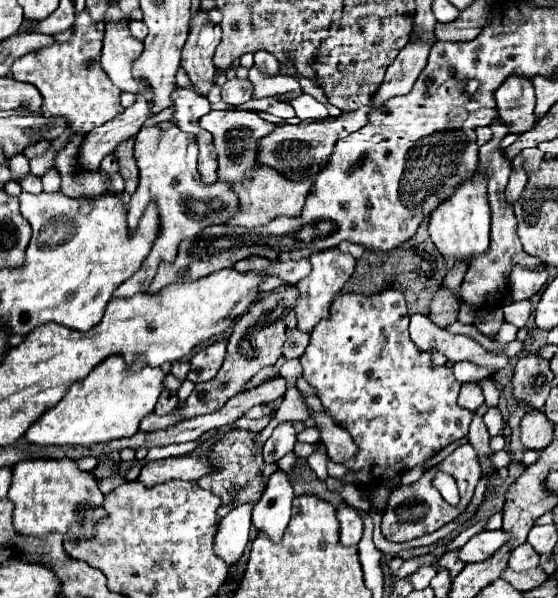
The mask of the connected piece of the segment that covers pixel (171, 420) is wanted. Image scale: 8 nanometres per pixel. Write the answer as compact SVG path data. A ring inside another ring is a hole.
M178 407L174 413L170 415L156 415L156 413L150 413L146 415L142 421L140 421L140 429L142 431L158 431L158 429L166 429L170 425L176 425L178 423L178 413L180 413L182 407Z

